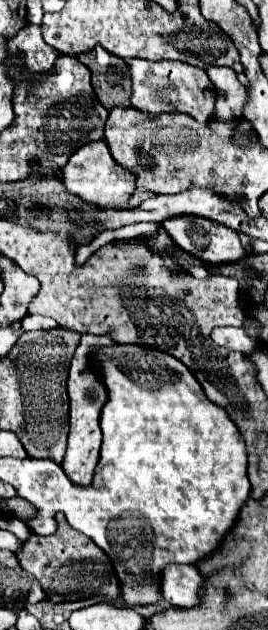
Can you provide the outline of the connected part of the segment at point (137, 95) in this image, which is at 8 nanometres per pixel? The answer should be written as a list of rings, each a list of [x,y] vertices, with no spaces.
[[[131,59],[131,81],[133,95],[131,105],[149,111],[151,115],[181,111],[195,117],[199,123],[205,123],[215,109],[215,87],[203,69],[197,69],[181,61],[149,61],[149,59]]]

